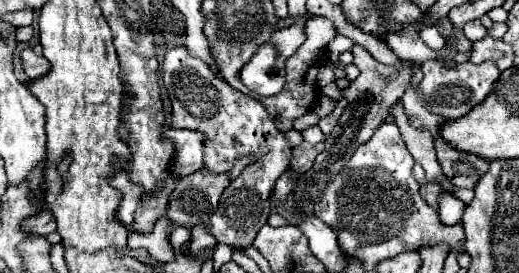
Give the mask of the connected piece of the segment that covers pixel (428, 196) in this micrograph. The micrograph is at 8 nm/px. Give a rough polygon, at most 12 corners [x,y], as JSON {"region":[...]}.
{"region":[[435,183],[421,187],[423,197],[433,209],[437,209],[437,197],[441,189]]}

